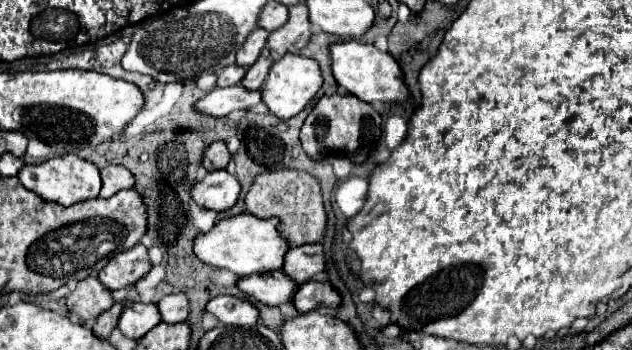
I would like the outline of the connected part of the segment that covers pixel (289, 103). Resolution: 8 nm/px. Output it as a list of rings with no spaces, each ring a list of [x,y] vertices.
[[[284,54],[278,62],[272,64],[264,80],[264,86],[260,88],[260,94],[262,102],[268,106],[272,114],[276,114],[280,120],[290,120],[316,96],[320,86],[322,86],[322,74],[316,60],[304,58],[300,54]]]

